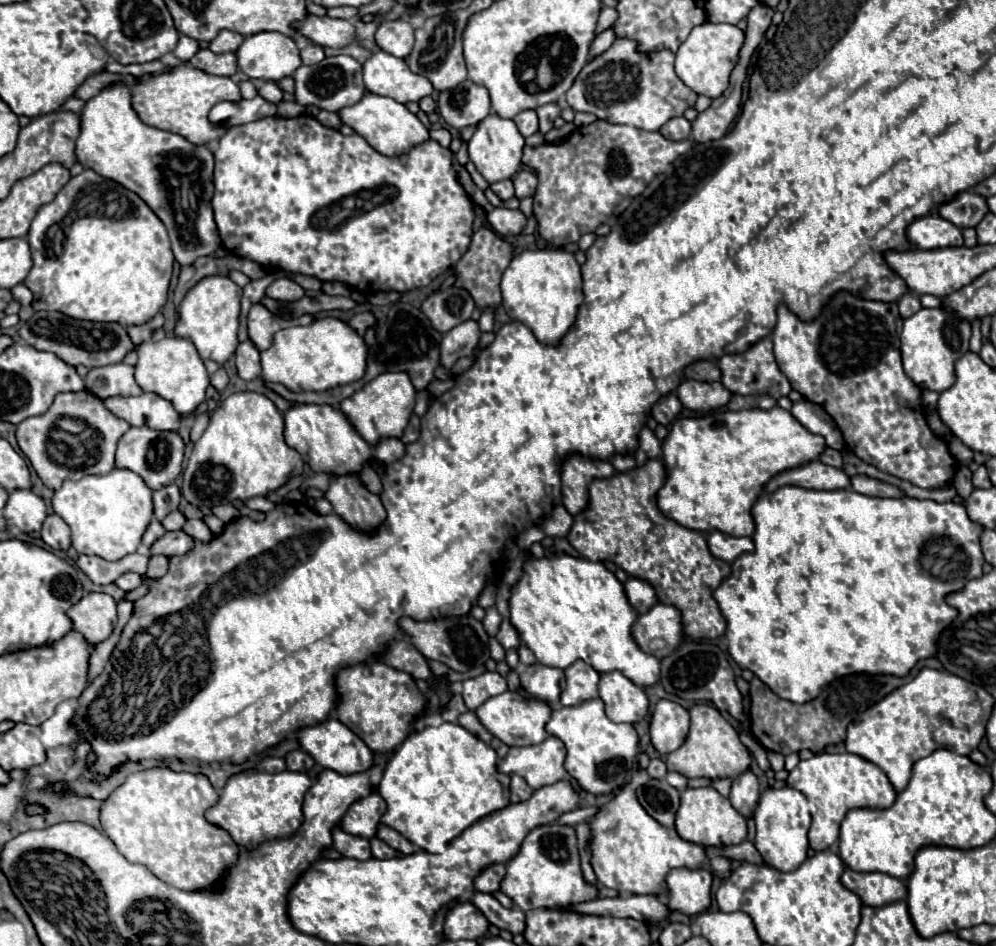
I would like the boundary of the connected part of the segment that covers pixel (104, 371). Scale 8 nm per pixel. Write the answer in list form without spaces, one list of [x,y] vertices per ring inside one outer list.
[[[111,364],[101,368],[91,368],[85,378],[87,390],[91,390],[97,398],[105,400],[111,396],[139,396],[143,390],[135,382],[133,366],[129,364]]]

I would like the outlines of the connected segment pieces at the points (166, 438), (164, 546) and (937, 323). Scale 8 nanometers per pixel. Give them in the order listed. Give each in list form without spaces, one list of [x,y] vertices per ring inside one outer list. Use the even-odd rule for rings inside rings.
[[[147,426],[129,428],[117,444],[115,466],[133,470],[135,474],[139,474],[145,480],[145,484],[151,490],[157,490],[157,488],[163,488],[165,484],[171,484],[179,476],[183,452],[185,452],[185,446],[177,432],[157,432]]]
[[[183,530],[177,532],[165,532],[165,536],[157,538],[149,546],[149,554],[163,554],[163,556],[175,556],[175,554],[185,554],[189,548],[193,548],[193,538],[187,536]]]
[[[921,308],[903,322],[901,356],[905,374],[923,390],[943,392],[955,384],[955,362],[969,352],[971,324],[961,320],[955,312],[943,308]]]

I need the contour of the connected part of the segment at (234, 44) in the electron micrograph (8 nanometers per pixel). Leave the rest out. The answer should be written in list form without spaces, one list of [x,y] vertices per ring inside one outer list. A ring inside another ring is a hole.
[[[221,30],[217,34],[217,38],[211,40],[209,50],[215,52],[215,54],[221,54],[221,52],[237,52],[237,48],[241,46],[241,42],[243,42],[243,36],[239,32]]]

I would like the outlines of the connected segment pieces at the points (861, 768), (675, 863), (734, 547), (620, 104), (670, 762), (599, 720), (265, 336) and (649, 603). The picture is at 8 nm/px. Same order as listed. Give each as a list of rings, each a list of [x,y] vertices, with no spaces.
[[[817,754],[811,760],[801,760],[795,770],[789,772],[786,779],[789,788],[799,790],[811,804],[811,828],[809,828],[809,846],[815,852],[827,850],[839,838],[839,826],[845,814],[853,808],[891,808],[897,792],[885,772],[873,762],[867,762],[855,754]]]
[[[639,770],[631,784],[625,786],[609,804],[601,806],[599,814],[591,820],[593,830],[593,870],[597,880],[619,894],[669,894],[665,884],[667,874],[673,868],[703,868],[709,858],[703,846],[685,842],[673,828],[661,826],[653,820],[637,802],[635,788],[647,780],[647,774]]]
[[[717,530],[707,536],[707,544],[709,544],[709,550],[713,552],[713,556],[717,556],[719,560],[725,560],[729,564],[737,556],[741,556],[745,552],[753,552],[753,540],[751,538],[737,538],[737,536],[717,532]]]
[[[619,38],[611,44],[611,48],[607,48],[603,54],[591,58],[581,74],[575,78],[573,86],[567,90],[567,104],[577,110],[577,112],[589,112],[595,114],[597,118],[605,120],[605,122],[613,122],[613,124],[629,124],[635,128],[643,128],[643,130],[659,130],[667,120],[675,118],[675,116],[683,116],[683,112],[691,106],[695,106],[697,94],[685,86],[675,70],[673,70],[673,62],[675,62],[675,52],[671,50],[659,50],[659,52],[641,52],[639,44],[631,38]]]
[[[695,704],[691,710],[691,730],[683,746],[667,756],[667,768],[683,774],[685,778],[735,778],[751,764],[751,754],[739,740],[737,730],[719,714],[715,706]]]
[[[601,698],[587,700],[581,706],[553,710],[545,728],[551,736],[557,736],[565,744],[565,770],[585,792],[595,796],[611,796],[625,786],[625,776],[639,752],[639,736],[631,724],[611,722],[605,716],[605,704],[601,704]]]
[[[261,304],[251,306],[249,316],[247,316],[249,338],[251,338],[251,342],[257,346],[259,352],[271,348],[275,332],[283,330],[283,326],[287,326],[287,328],[289,328],[289,326],[307,326],[307,324],[311,324],[311,322],[313,322],[313,316],[301,316],[301,318],[293,318],[293,320],[283,322],[281,318],[273,316],[273,314],[271,314],[265,306],[261,306]]]
[[[629,578],[625,582],[625,594],[627,594],[631,606],[639,614],[649,612],[649,608],[653,608],[657,604],[657,594],[655,594],[653,586],[645,580],[639,580],[639,578]]]

